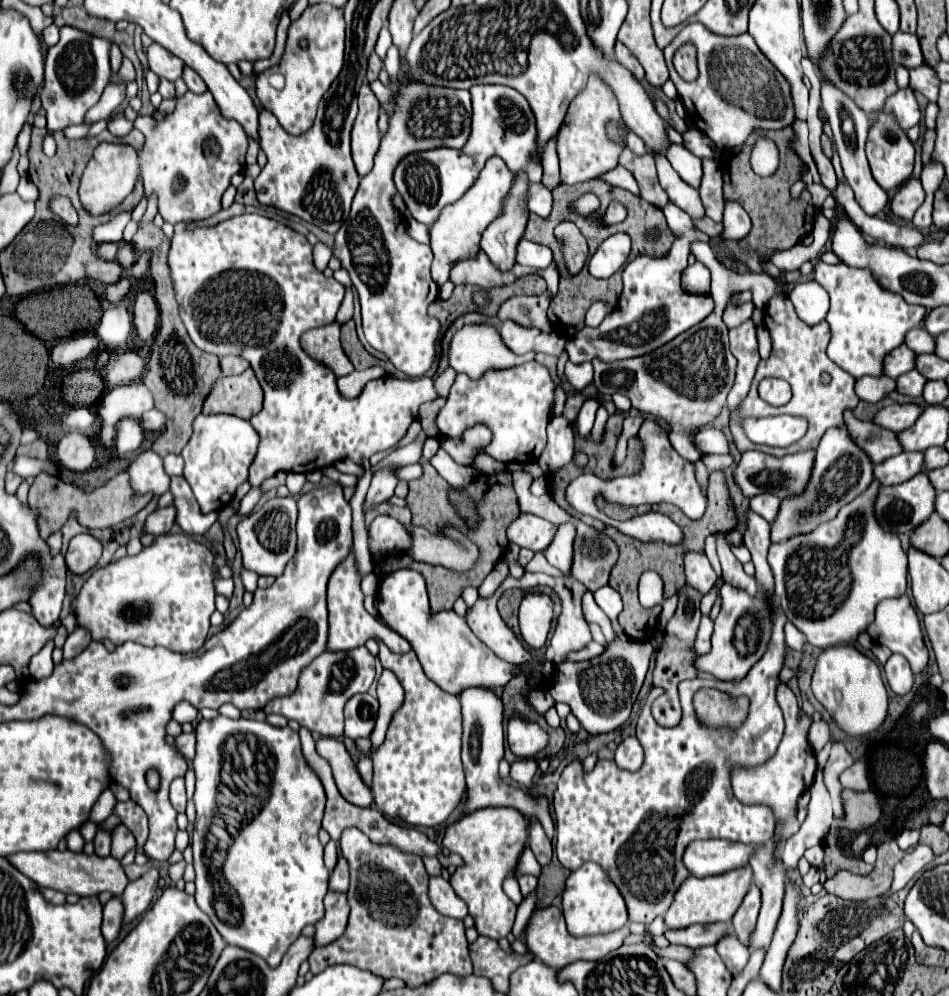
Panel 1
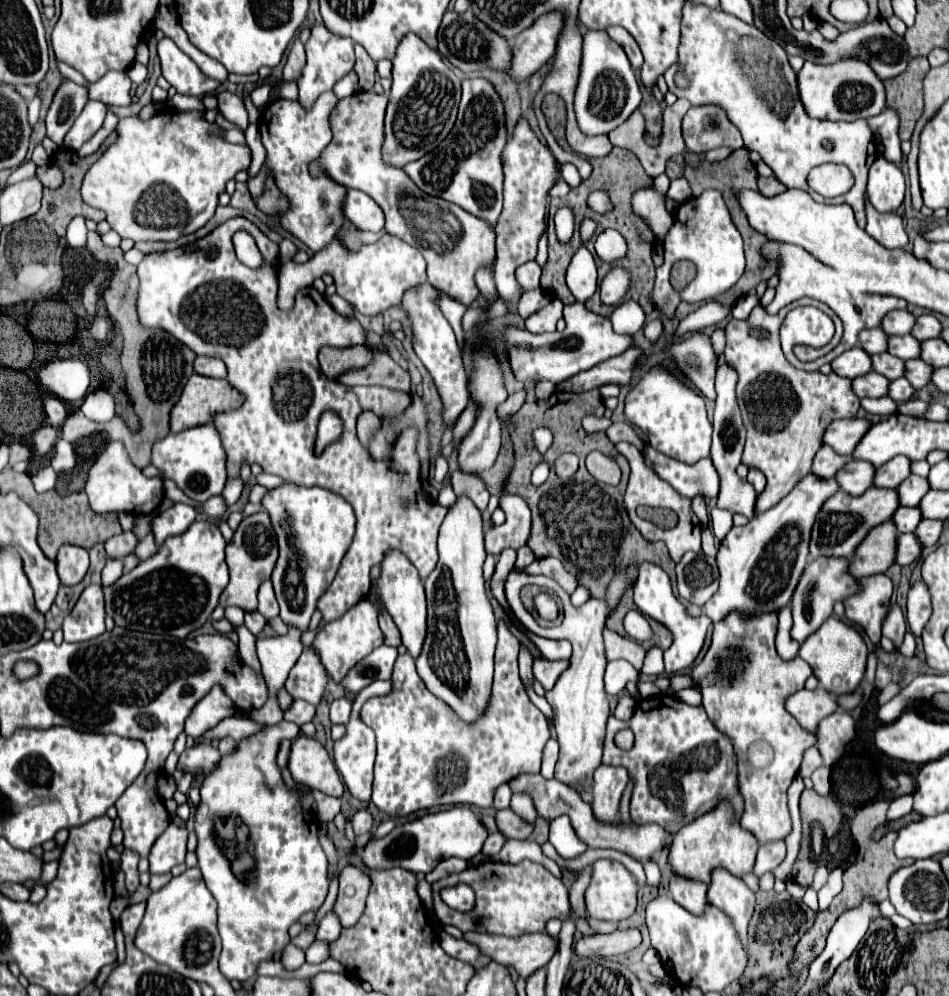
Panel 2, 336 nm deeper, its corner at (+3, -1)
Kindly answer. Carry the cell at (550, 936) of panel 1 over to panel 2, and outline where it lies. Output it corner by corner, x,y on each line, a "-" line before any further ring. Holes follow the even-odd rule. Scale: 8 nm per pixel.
547,932
523,934
517,938
499,936
499,934
463,934
465,940
477,944
483,954
487,954
493,962
503,966
515,966
521,978
529,978
533,970
539,970
549,964
549,958
557,952
557,938

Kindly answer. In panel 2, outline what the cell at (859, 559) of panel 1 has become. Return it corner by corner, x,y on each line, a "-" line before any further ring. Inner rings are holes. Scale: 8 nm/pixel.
815,558
813,562
809,562
791,598
791,612
793,612
791,636
797,642
805,642
805,638
813,634
833,614
835,602
843,602
851,594
857,594
857,590
861,588
857,578
849,574
849,558

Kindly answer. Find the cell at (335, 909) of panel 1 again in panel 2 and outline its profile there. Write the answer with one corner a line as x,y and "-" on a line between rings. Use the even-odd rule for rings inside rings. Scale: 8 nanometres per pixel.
345,866
339,874
339,896
333,906
333,912
337,914
343,928
351,928
357,924
365,910
365,898
369,892
369,876
367,872

